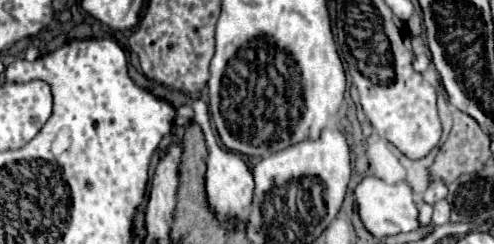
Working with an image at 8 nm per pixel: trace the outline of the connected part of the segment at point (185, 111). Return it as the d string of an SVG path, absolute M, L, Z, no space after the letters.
M182 105L176 109L176 125L188 125L194 117L194 111L190 105Z

